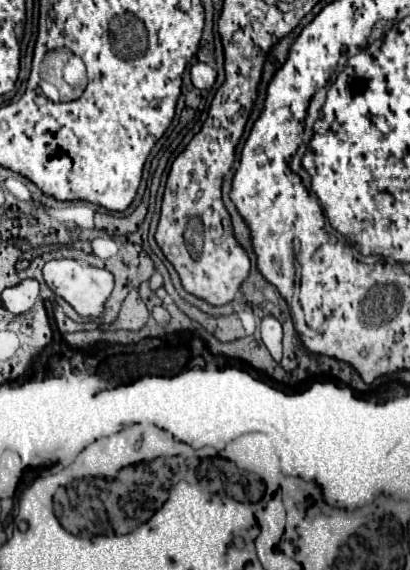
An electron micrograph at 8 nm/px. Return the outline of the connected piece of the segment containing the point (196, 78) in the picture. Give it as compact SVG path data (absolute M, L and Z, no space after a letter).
M195 63L191 67L191 81L199 89L211 89L217 81L217 71L205 63Z

